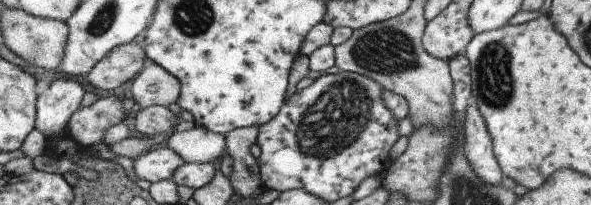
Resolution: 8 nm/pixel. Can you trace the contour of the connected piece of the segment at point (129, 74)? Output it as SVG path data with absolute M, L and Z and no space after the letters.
M132 42L107 53L107 56L87 75L87 79L96 89L114 91L126 81L135 79L148 62L143 43Z

